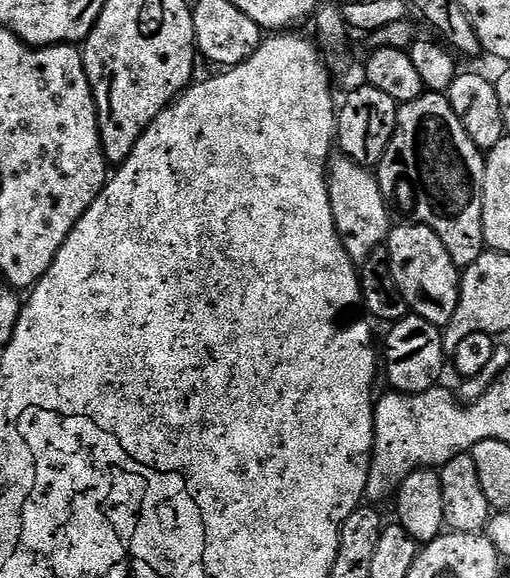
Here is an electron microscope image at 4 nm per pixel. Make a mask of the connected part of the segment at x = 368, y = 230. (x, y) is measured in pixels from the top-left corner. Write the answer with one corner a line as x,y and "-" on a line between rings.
337,154
329,161
327,169
329,182
329,202
331,214
335,220
337,233
355,262
364,262
375,249
382,247
389,239
389,208
385,205
385,196
381,193
382,181
370,169
356,164
344,154

